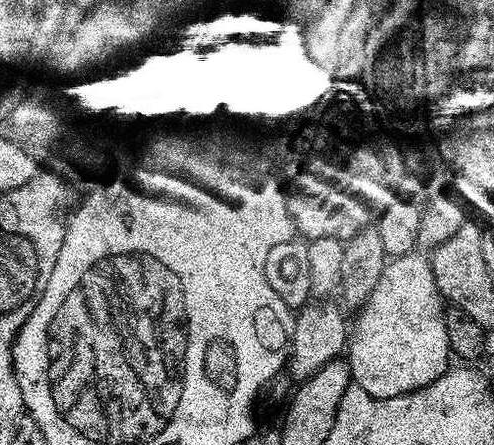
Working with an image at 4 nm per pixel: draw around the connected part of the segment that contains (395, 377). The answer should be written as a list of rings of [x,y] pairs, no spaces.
[[[422,249],[391,258],[380,273],[380,281],[376,281],[376,287],[372,289],[366,302],[357,308],[355,315],[358,316],[354,323],[352,319],[352,326],[348,331],[348,362],[353,386],[364,389],[364,393],[377,399],[406,395],[429,383],[435,383],[451,366],[452,352],[448,345],[444,300],[432,277],[430,255],[422,252]]]

